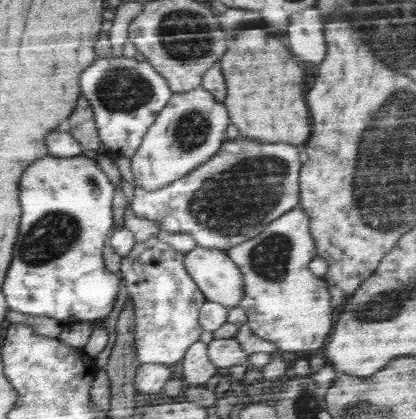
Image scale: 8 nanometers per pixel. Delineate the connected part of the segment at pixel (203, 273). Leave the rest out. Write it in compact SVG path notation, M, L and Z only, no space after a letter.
M196 246L186 254L184 264L187 271L192 271L192 275L196 275L196 283L204 287L203 294L207 301L221 303L228 309L242 302L244 297L243 275L227 251Z

